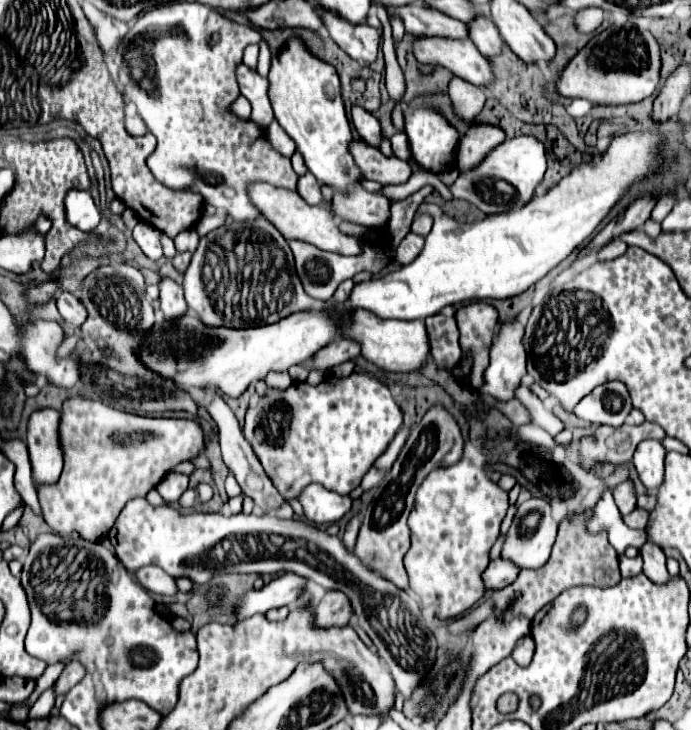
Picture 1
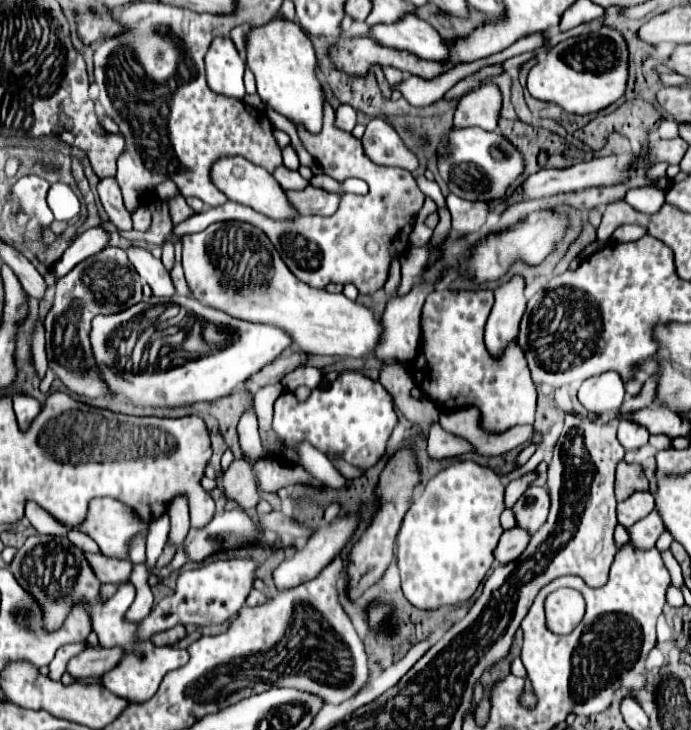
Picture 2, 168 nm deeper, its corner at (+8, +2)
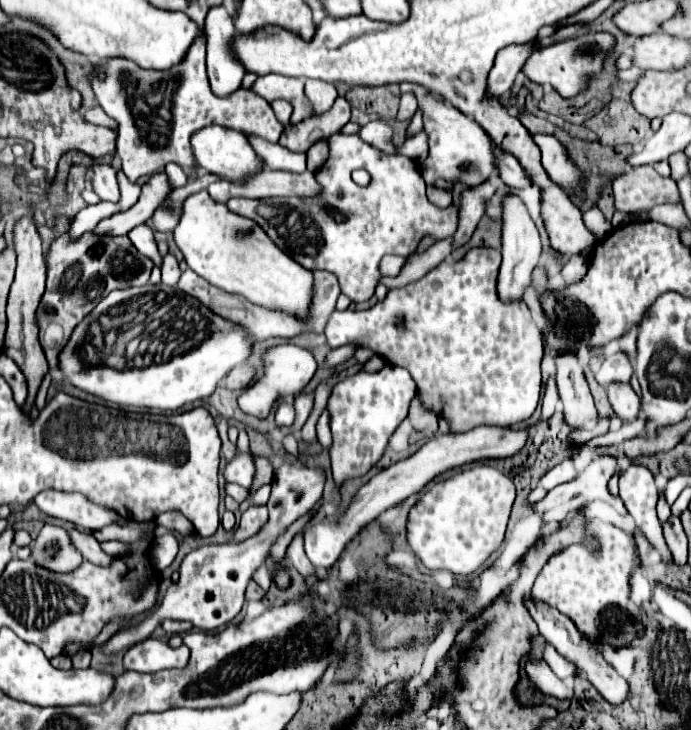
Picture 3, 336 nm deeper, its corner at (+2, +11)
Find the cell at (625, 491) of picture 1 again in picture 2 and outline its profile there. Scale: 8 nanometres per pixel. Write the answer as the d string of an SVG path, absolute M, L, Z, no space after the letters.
M620 461L618 469L616 469L616 499L622 501L638 489L648 489L648 479L646 479L640 463Z

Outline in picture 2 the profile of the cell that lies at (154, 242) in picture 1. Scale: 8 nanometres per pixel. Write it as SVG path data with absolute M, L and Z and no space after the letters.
M114 177L100 179L100 183L98 183L98 197L100 197L102 207L108 213L110 221L116 227L120 227L120 229L130 231L132 229L132 219L130 219L130 213L126 211L124 203L122 203L122 193L120 193L120 187L118 187Z

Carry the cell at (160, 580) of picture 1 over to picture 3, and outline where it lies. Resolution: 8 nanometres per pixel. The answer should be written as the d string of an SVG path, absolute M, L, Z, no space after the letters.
M70 530L70 538L72 538L72 544L80 550L80 554L84 556L84 560L92 562L92 564L98 564L98 566L110 566L116 556L108 556L98 540L86 532L80 532L80 530Z

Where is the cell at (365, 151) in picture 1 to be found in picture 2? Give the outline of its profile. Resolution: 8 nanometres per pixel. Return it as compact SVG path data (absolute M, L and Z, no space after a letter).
M324 101L324 119L320 133L310 133L304 125L296 125L296 131L306 151L318 161L326 175L330 175L338 183L342 183L348 177L364 179L370 185L370 193L364 197L342 193L338 211L330 217L296 215L286 221L276 221L246 205L226 201L220 207L212 207L204 213L192 215L190 219L174 227L174 233L198 233L218 221L246 221L268 235L272 245L278 249L282 261L288 265L288 269L306 285L326 287L328 283L354 283L360 295L372 295L384 287L390 263L408 249L410 235L406 233L410 229L410 223L414 225L416 215L422 209L424 193L414 183L410 171L372 163L364 155L360 139L352 137L350 133L342 133L340 129L334 129L334 109L328 101Z

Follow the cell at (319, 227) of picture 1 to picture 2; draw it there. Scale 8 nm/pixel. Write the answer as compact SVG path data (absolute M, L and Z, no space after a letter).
M222 157L218 161L214 161L212 169L210 169L210 177L212 177L212 183L230 199L230 201L236 201L236 203L242 203L242 205L248 205L252 207L254 211L258 213L264 213L272 219L288 219L294 213L294 209L290 207L290 203L286 201L286 195L282 191L282 187L278 185L278 181L274 181L274 177L250 163L250 161L244 161L242 157Z

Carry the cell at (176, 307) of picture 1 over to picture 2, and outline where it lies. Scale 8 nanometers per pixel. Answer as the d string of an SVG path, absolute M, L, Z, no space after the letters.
M130 245L126 249L126 253L128 253L130 263L138 271L138 275L152 287L156 297L170 297L170 295L174 295L174 285L172 285L170 273L164 269L160 259L152 257L150 251L146 251L142 247L134 247L134 245Z

